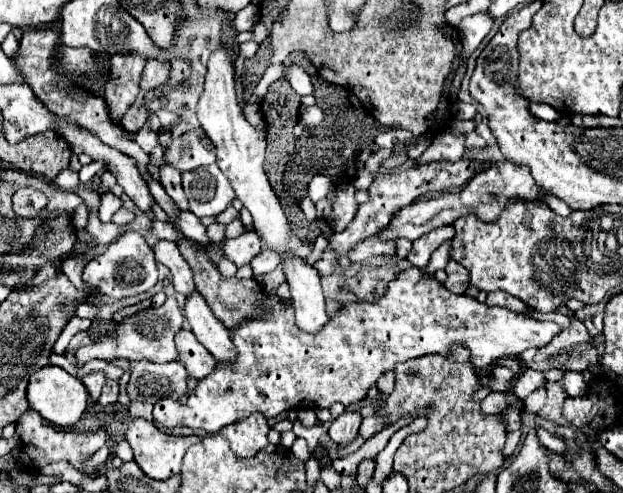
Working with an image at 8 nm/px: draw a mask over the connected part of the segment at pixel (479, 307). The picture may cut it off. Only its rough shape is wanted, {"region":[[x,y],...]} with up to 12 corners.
{"region":[[419,268],[317,334],[291,304],[231,332],[155,422],[215,434],[253,412],[361,402],[399,362],[471,364],[561,332],[451,294]]}

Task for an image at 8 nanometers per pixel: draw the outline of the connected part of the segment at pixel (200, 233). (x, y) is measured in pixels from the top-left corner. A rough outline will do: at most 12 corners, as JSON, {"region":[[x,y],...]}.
{"region":[[191,212],[177,214],[177,228],[195,242],[209,242],[205,226]]}

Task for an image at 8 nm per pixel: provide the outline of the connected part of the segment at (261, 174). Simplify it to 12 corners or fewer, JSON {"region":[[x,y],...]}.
{"region":[[233,56],[207,64],[199,124],[217,166],[271,250],[291,224],[263,170],[265,136],[245,120]]}

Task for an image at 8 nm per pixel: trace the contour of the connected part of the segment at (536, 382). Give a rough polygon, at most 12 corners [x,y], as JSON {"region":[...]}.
{"region":[[527,368],[513,380],[511,391],[520,399],[522,395],[545,388],[543,372]]}

